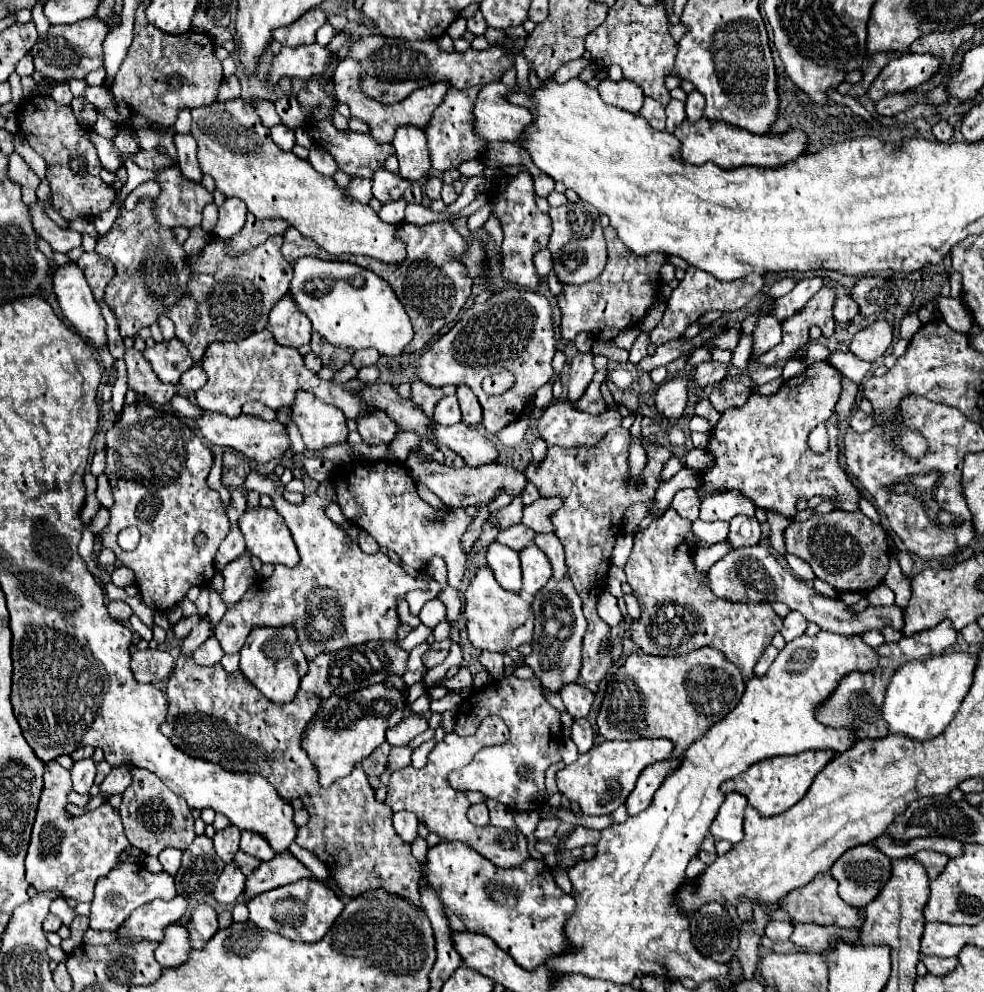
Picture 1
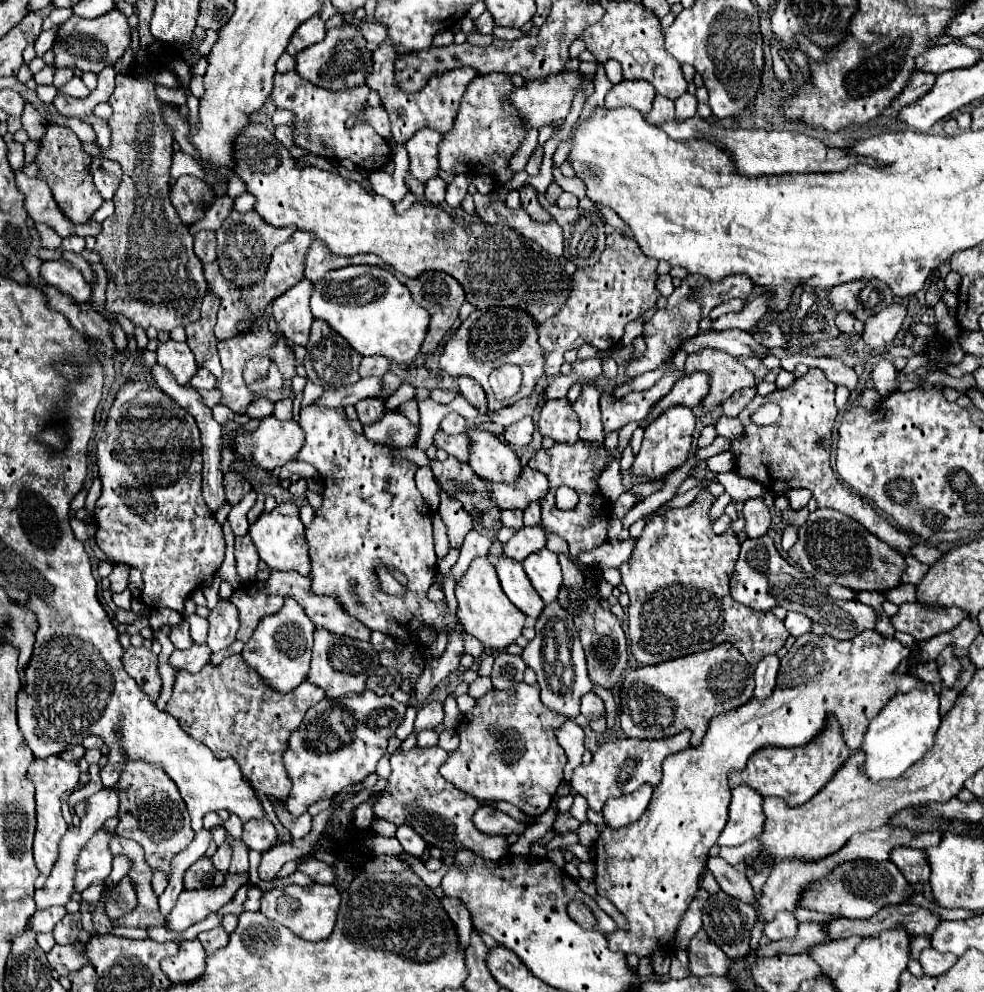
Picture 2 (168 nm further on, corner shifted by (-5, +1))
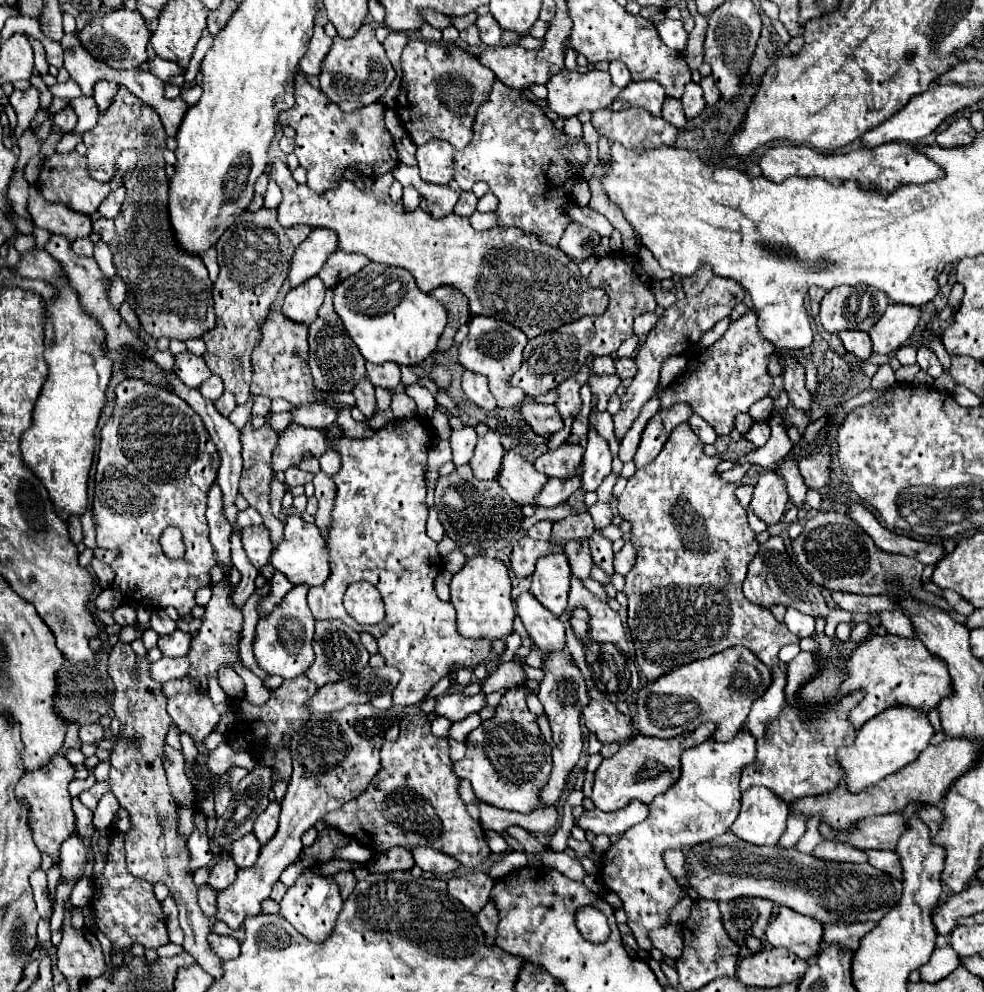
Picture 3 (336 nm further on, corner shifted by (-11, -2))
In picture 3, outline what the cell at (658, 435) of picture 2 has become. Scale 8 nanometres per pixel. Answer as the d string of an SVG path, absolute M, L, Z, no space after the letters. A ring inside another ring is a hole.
M688 422L678 424L670 432L662 452L628 478L618 498L618 512L632 524L632 544L638 550L636 566L626 574L624 586L624 594L628 596L628 626L632 630L636 662L650 682L688 662L722 652L728 646L744 646L772 668L778 666L782 646L800 642L770 610L748 602L742 594L746 566L758 552L758 542L748 526L746 510L734 494L738 484L726 484L720 476L714 476L714 468L721 461L720 455L719 460L704 456L702 440L692 432Z

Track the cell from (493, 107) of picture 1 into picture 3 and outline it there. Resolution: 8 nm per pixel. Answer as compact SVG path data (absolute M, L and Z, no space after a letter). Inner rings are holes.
M562 70L558 72L556 76L552 76L548 82L546 82L546 88L548 88L548 96L546 96L546 104L552 112L556 112L560 118L570 118L570 116L576 116L578 112L582 110L600 110L600 108L608 108L620 88L616 88L610 80L610 74L608 72L602 72L602 70L590 70L586 74L580 74L580 72L570 72L570 70Z

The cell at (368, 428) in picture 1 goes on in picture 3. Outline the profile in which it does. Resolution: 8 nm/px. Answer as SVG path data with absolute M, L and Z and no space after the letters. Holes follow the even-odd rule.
M362 380L360 384L356 384L356 388L352 390L354 398L356 398L356 408L370 418L376 412L376 398L374 398L374 386L368 380Z

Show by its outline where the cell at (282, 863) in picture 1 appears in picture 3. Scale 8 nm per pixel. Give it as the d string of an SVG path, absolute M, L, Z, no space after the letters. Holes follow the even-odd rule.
M346 870L336 872L332 878L336 880L336 884L338 884L338 888L340 888L342 898L346 898L346 896L354 890L354 886L356 886L356 878L354 878L354 874L352 874L352 872L346 872Z

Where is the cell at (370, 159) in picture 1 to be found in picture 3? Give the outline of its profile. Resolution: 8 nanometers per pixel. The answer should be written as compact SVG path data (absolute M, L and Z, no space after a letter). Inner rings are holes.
M302 74L294 78L294 98L296 104L290 110L280 112L278 122L282 126L292 126L296 130L296 148L294 154L300 160L300 166L308 172L308 186L314 192L326 192L340 180L338 168L352 168L368 178L378 178L386 172L392 172L398 166L398 152L394 140L384 126L384 106L372 102L356 112L342 112L338 104L328 100L322 90L310 86ZM356 132L358 140L350 142L350 134Z

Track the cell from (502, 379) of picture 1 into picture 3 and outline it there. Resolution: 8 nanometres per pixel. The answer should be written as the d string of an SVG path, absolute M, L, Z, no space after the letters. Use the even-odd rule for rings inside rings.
M612 252L598 258L598 264L588 276L592 288L602 288L610 302L602 316L582 316L570 324L564 324L552 332L544 332L532 338L524 348L524 360L520 370L510 378L510 386L522 388L528 396L540 396L556 388L562 380L570 378L574 364L584 364L588 354L610 356L618 346L632 336L632 322L638 314L654 312L656 298L652 294L652 278L640 268L636 256L624 252Z

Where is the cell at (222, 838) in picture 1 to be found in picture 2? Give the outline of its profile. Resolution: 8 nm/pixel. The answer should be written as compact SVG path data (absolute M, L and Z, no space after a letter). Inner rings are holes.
M224 843L224 845L218 847L218 851L216 851L214 857L212 857L214 869L220 871L222 875L228 873L228 867L230 867L230 855L232 855L232 847L230 847L228 843Z

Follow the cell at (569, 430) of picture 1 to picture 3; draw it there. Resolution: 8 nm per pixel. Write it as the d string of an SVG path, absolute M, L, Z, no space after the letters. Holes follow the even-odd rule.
M524 402L518 412L534 428L534 432L540 436L552 436L564 428L564 420L560 418L556 406Z

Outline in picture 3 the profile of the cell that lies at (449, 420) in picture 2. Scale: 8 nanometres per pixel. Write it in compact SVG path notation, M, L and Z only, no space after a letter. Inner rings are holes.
M466 424L460 430L452 430L452 434L450 434L450 446L452 446L452 454L454 454L452 462L456 466L462 466L462 464L470 462L474 446L476 446L476 440L478 440L478 434L476 434L474 426Z

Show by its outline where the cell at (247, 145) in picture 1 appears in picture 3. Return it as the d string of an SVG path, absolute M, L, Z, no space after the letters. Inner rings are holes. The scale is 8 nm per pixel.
M276 158L268 166L266 174L270 174L282 190L284 198L278 206L278 222L284 228L290 228L296 224L308 224L312 228L330 228L340 236L338 240L340 250L358 252L368 256L372 262L380 262L386 266L400 266L408 270L416 278L416 284L422 292L432 292L432 288L450 284L458 288L462 294L466 294L466 298L470 300L470 312L474 316L482 314L482 316L492 316L492 318L510 322L512 326L526 332L528 338L556 330L560 324L568 324L570 320L578 320L580 316L600 314L608 306L606 292L592 290L588 282L582 276L578 276L580 270L576 262L564 256L562 250L542 244L538 236L524 234L518 228L500 228L500 226L490 230L474 230L468 218L458 214L450 214L446 218L436 220L422 208L404 212L402 202L394 202L388 196L392 174L384 174L376 178L374 186L362 188L362 190L358 190L350 180L340 180L336 188L326 190L322 194L316 194L306 184L296 184L290 168L280 158Z

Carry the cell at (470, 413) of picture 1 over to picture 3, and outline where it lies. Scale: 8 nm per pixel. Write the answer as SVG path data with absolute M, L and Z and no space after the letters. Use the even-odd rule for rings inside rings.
M464 370L462 388L464 388L464 394L474 404L478 404L480 408L484 408L484 410L494 410L496 408L496 398L488 390L488 378L486 376L480 376L480 374Z

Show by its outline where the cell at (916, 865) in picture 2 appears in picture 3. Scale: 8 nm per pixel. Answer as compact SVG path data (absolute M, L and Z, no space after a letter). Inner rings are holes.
M866 850L868 854L868 862L876 868L880 868L882 872L888 872L890 876L896 876L898 880L902 878L902 864L900 864L900 856L896 852L886 852L886 850Z

